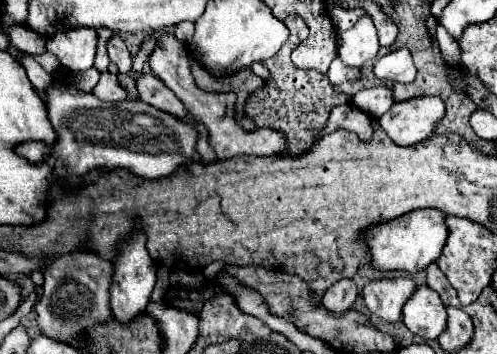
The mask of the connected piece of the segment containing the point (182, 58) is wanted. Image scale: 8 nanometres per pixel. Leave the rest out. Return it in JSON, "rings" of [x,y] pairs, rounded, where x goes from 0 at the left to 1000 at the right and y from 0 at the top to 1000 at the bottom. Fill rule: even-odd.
{"rings":[[[324,96],[316,136],[308,141],[304,164],[300,164],[300,186],[308,198],[308,209],[344,254],[352,260],[352,271],[368,288],[368,299],[376,305],[376,328],[380,339],[404,345],[416,373],[421,373],[421,407],[433,424],[437,452],[461,452],[477,435],[505,435],[505,441],[541,441],[541,435],[573,435],[577,429],[577,407],[569,395],[565,373],[553,373],[545,362],[513,362],[509,373],[497,373],[481,356],[481,345],[473,339],[473,266],[429,266],[429,260],[412,260],[404,254],[384,209],[384,175],[380,175],[380,147],[372,136],[372,124],[356,119],[356,107],[348,96]]]}

